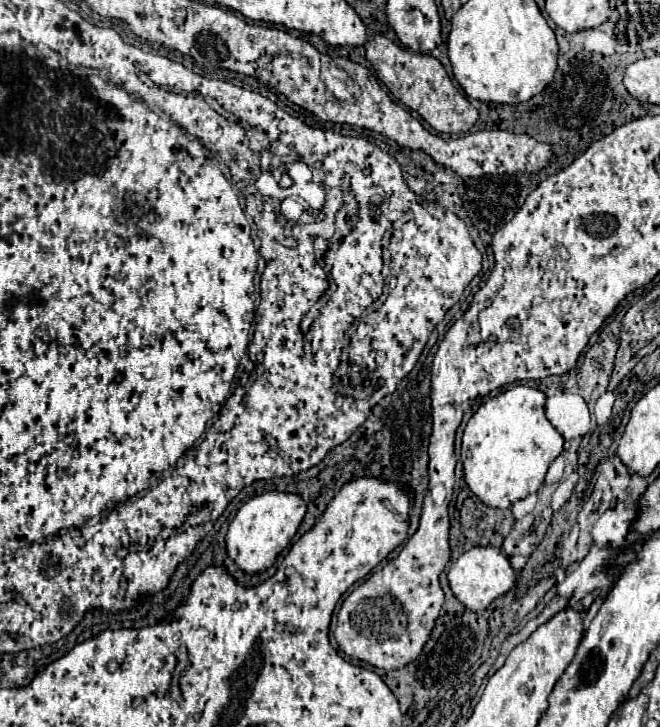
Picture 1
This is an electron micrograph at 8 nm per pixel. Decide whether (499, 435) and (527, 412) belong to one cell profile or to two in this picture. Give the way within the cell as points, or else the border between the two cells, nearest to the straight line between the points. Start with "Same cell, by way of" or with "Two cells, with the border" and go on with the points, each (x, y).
Same cell, by way of (505, 421)

